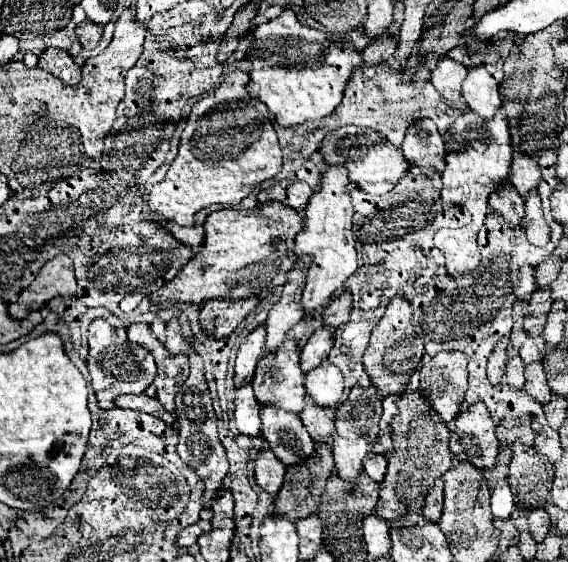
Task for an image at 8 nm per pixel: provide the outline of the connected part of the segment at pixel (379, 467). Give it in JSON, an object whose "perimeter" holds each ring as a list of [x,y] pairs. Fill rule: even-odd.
{"perimeter":[[[370,453],[370,457],[366,457],[366,461],[364,461],[364,473],[372,479],[372,481],[376,481],[376,483],[382,483],[382,479],[384,479],[384,475],[386,475],[386,457],[384,455],[374,455],[374,453]]]}

